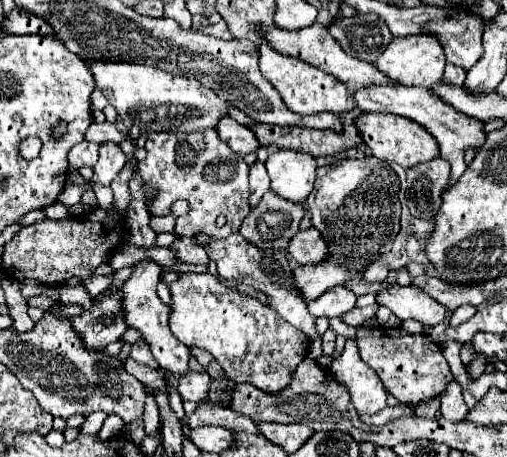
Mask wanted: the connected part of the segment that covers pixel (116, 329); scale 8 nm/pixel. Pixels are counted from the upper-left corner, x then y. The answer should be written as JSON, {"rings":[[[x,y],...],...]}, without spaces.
{"rings":[[[122,291],[102,299],[98,297],[96,303],[82,315],[68,317],[88,351],[98,351],[108,343],[118,341],[128,329],[126,323],[122,323],[122,313],[118,311],[118,295],[122,295]]]}

